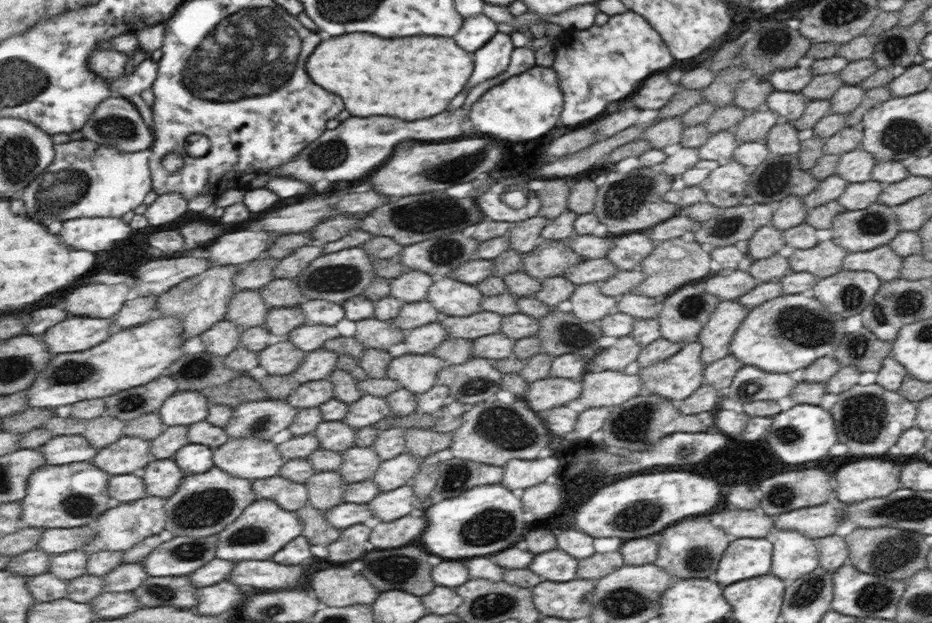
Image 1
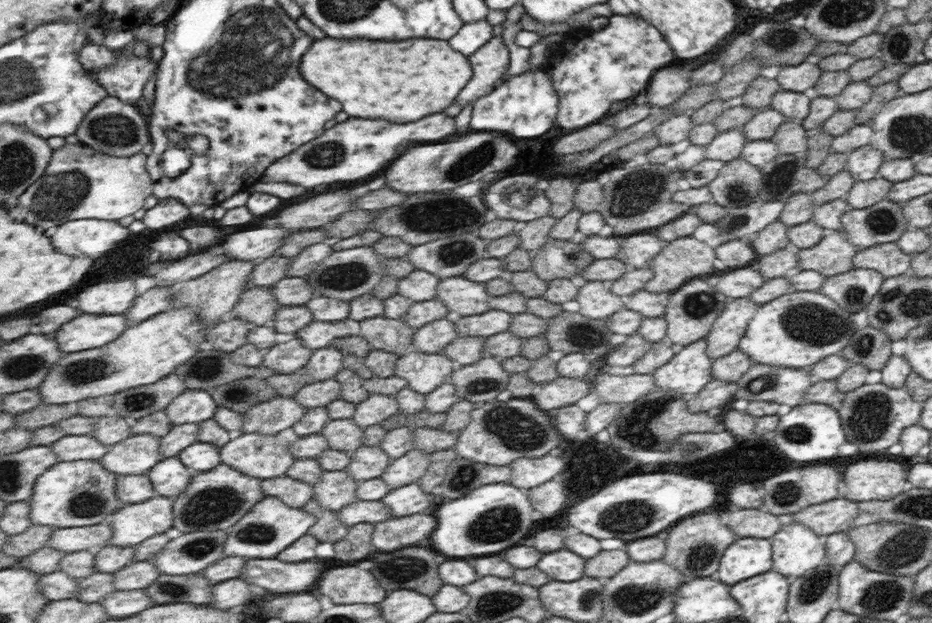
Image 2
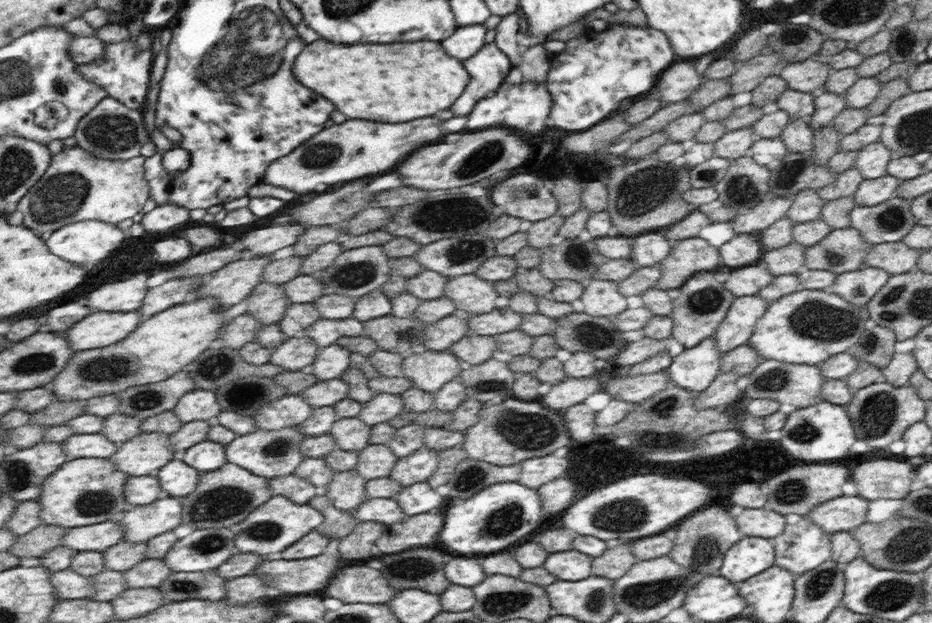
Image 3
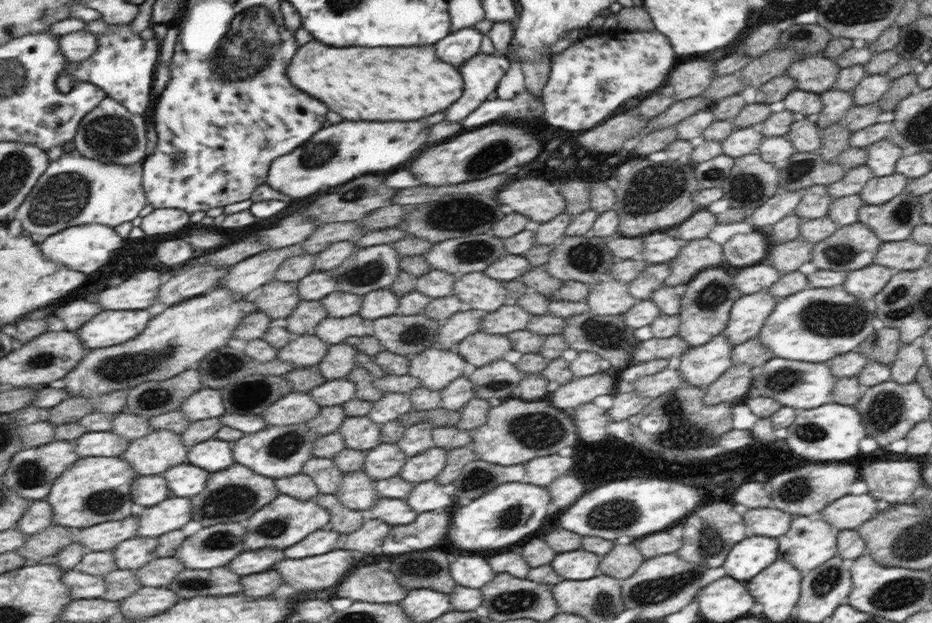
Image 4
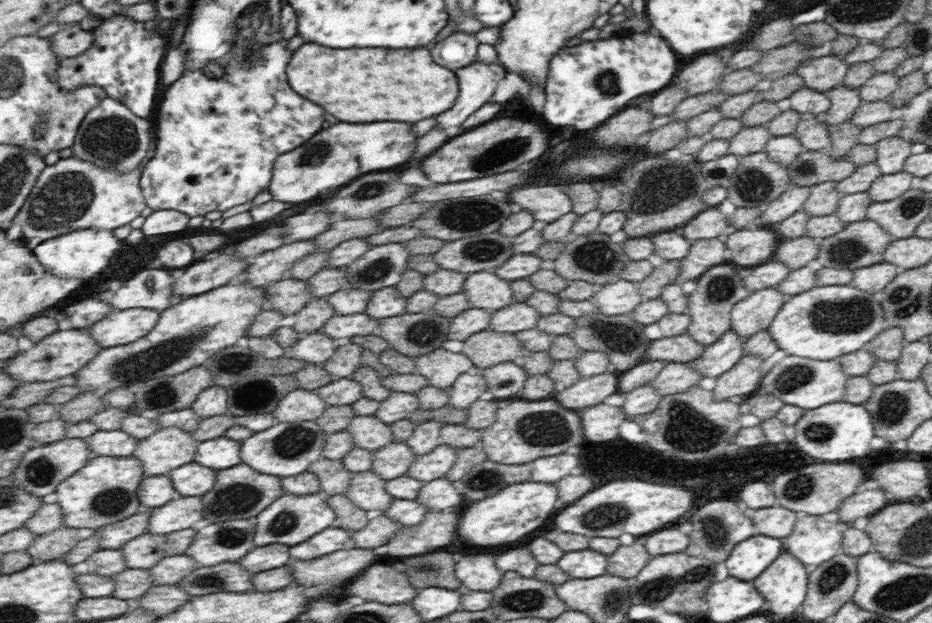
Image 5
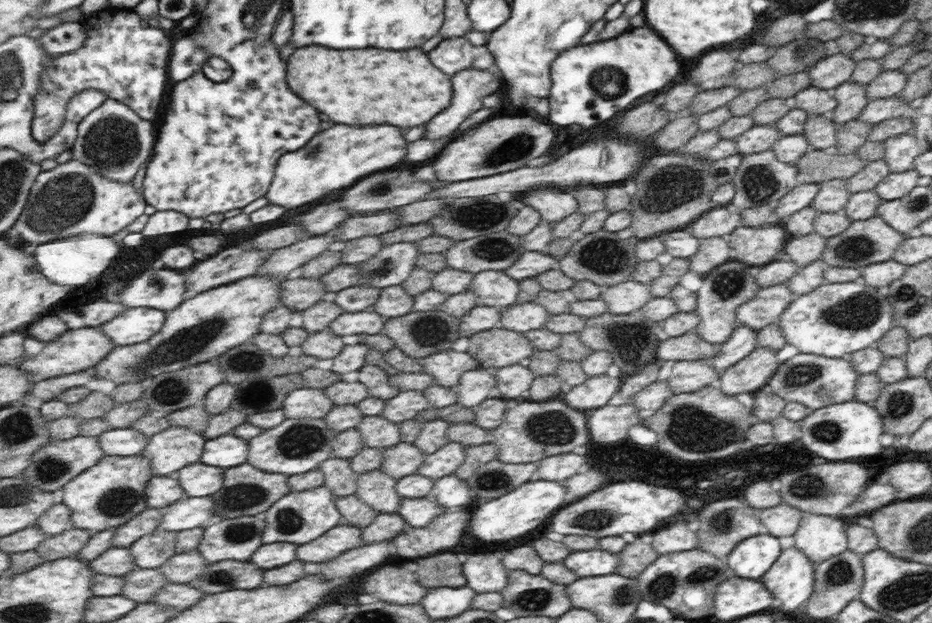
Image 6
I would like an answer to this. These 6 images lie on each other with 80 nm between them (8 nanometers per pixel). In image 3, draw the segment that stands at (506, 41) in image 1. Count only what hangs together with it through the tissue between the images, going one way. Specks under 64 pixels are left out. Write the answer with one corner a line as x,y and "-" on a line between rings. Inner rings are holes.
495,42
487,43
477,55
467,59
467,70
471,73
471,84
467,92
455,102
455,116
467,116
473,112
475,104
497,92
506,82
513,68
510,56

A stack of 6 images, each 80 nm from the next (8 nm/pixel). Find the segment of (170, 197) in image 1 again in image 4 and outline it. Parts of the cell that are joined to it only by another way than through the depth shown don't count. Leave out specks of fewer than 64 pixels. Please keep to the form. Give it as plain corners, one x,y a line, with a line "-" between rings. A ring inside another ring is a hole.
178,208
154,209
142,219
141,228
147,234
171,234
189,224
189,213

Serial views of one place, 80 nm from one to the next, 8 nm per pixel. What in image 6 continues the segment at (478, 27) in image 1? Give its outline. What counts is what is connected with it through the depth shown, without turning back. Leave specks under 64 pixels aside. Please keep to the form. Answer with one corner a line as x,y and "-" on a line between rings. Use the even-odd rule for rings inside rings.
453,37
442,40
431,52
431,60
443,68
447,74
457,74
471,68
475,60
475,45
467,37

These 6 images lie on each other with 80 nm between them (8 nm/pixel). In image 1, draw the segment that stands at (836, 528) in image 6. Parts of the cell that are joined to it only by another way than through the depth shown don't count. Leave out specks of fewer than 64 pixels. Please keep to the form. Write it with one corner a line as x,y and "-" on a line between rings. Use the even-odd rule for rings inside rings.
779,530
772,544
768,572
786,583
811,572
818,566
816,544
817,539
807,538
796,530

